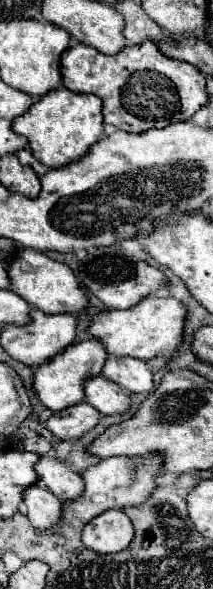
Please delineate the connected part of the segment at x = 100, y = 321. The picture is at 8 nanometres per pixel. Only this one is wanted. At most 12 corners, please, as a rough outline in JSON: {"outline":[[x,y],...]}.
{"outline":[[147,297],[103,311],[89,331],[109,357],[171,359],[185,305]]}

